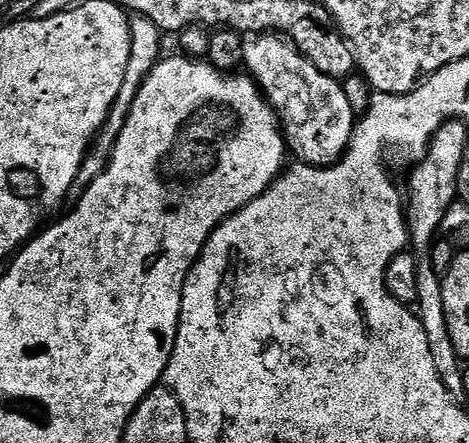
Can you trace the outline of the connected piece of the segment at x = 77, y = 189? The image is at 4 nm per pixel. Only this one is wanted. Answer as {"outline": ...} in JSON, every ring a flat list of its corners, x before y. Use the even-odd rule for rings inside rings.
{"outline":[[140,18,130,19,129,25,131,26,133,41,131,42,131,58,127,62,127,74,123,78,123,86,119,90,117,100,113,103,112,110,109,111,109,117,105,120,105,125,101,127,101,131,97,133,97,139,93,141,88,154,85,156,83,166,75,178,73,192,77,194,84,192,105,172,105,167,113,156,113,147,115,147,118,138,121,136,125,120,129,117,129,109,132,108,137,98,137,91,141,88,141,83,149,77,149,72,163,56,163,51,161,52,163,33,160,28,155,27,150,20]]}

